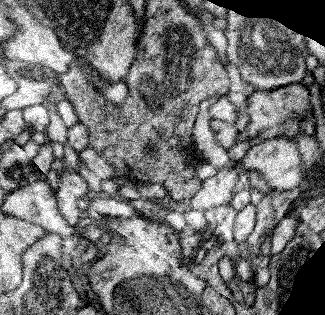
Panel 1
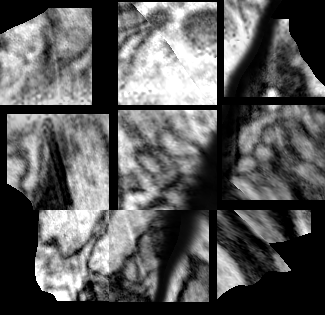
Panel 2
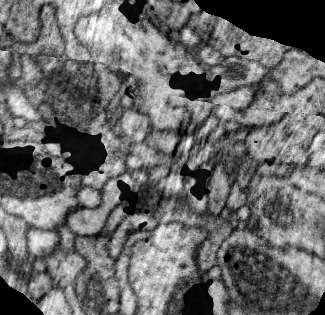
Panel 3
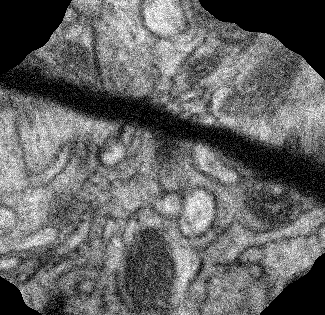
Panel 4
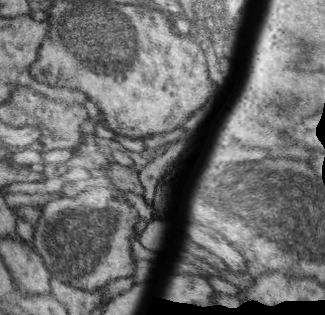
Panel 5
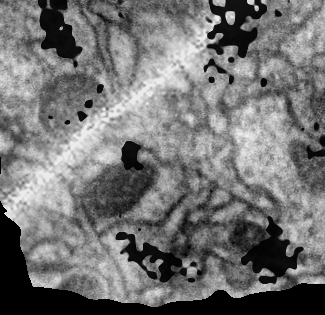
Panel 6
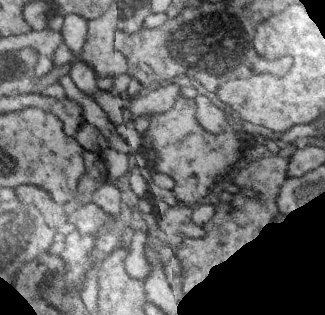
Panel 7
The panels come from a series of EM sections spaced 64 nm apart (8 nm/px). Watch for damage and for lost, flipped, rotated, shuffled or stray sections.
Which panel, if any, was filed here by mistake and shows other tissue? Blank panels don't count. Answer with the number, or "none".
2

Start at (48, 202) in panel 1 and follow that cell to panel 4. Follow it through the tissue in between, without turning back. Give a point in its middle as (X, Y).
(173, 56)

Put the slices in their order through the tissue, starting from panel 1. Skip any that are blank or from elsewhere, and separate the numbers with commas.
1, 5, 4, 3, 7, 6

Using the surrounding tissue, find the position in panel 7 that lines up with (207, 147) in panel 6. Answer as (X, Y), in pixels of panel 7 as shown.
(91, 116)

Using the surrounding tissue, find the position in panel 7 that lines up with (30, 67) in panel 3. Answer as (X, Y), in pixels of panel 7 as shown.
(251, 7)

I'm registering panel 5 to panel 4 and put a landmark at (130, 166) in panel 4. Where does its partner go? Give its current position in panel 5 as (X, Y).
(141, 163)

